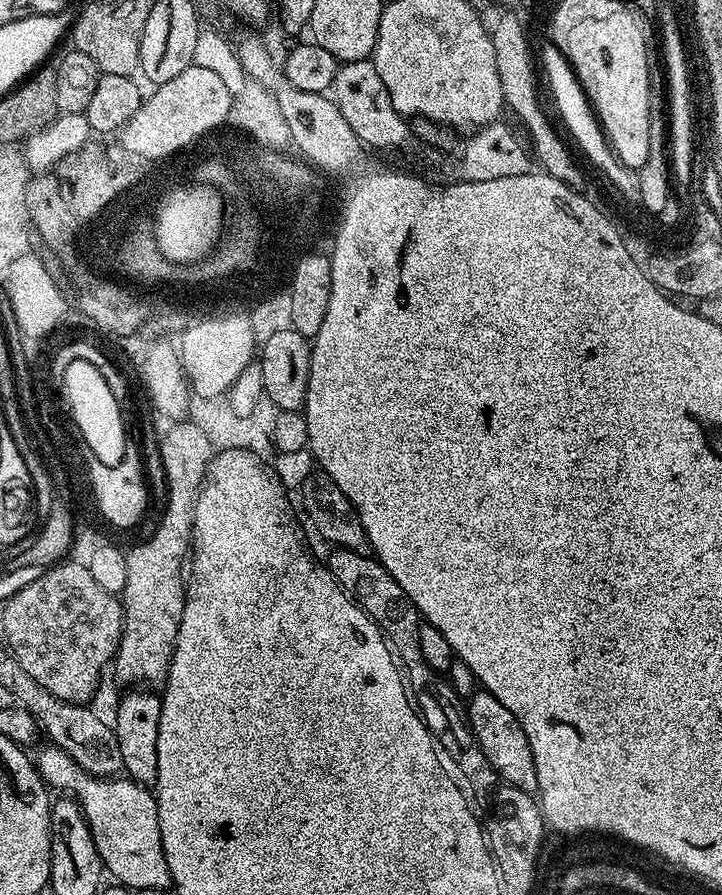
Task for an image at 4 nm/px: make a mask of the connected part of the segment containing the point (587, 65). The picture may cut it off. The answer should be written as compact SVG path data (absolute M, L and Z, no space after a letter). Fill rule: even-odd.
M626 14L598 20L596 24L584 22L570 32L568 46L560 53L568 59L574 74L580 79L616 157L627 167L642 167L646 154L650 154L650 47L642 41L636 22Z

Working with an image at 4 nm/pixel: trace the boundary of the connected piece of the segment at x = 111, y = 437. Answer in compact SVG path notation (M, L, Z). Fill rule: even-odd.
M86 360L72 361L65 372L62 394L68 399L68 408L72 411L69 412L70 419L78 424L82 438L94 450L99 461L121 461L127 450L123 438L123 418L115 401L116 392L106 384L105 376Z

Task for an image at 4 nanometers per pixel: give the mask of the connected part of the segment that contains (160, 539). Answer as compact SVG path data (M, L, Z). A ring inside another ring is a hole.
M198 423L174 426L162 441L158 458L168 483L168 505L156 533L149 540L127 549L126 586L122 593L124 629L114 657L117 678L128 684L124 686L147 686L152 690L168 681L186 591L186 564L180 561L180 555L189 551L196 495L200 493L204 472L214 455L210 441Z

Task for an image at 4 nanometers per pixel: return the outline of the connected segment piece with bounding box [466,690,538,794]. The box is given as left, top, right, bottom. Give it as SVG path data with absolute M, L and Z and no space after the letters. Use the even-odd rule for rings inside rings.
M478 690L466 700L466 719L472 730L472 737L477 746L488 759L488 767L503 783L514 786L529 794L536 792L538 786L538 770L534 770L534 754L530 750L530 742L526 742L526 734L514 714L494 698L494 694Z

